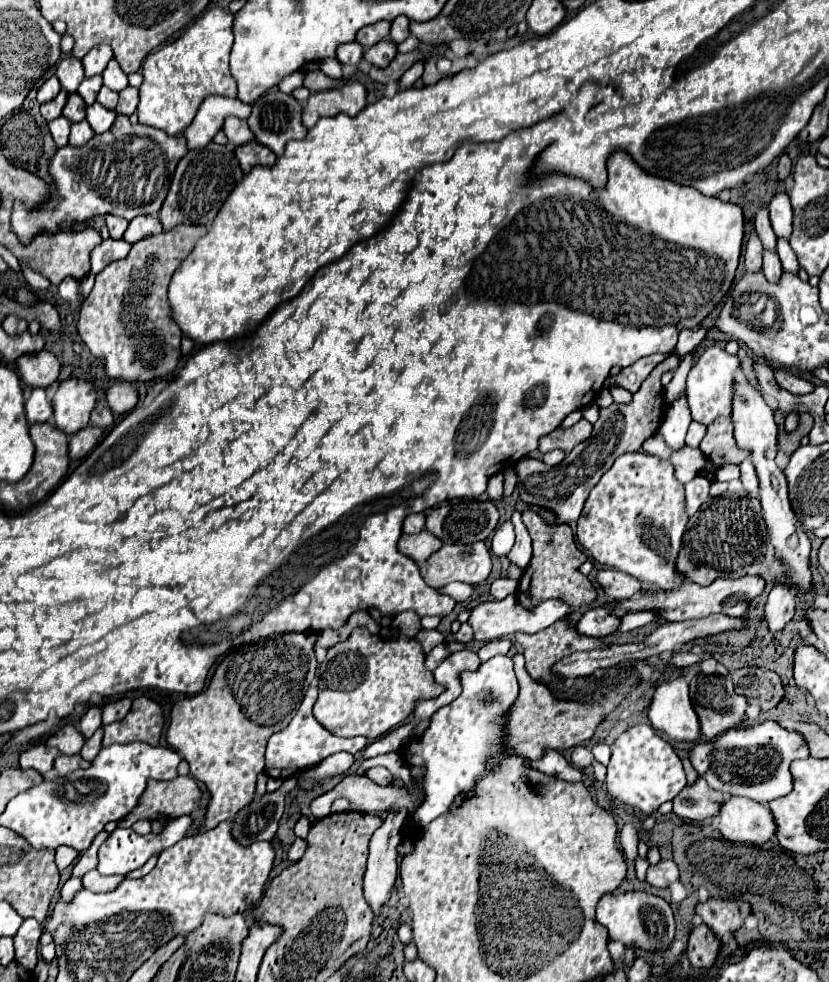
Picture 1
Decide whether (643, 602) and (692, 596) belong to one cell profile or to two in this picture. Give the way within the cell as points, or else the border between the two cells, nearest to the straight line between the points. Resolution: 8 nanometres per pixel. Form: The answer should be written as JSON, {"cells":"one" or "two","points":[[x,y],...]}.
{"cells":"one","points":[[671,602]]}

